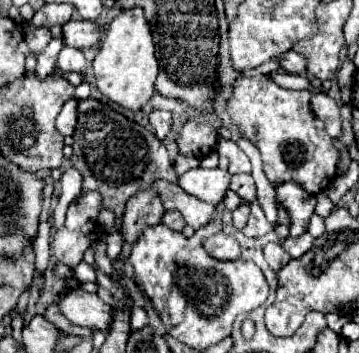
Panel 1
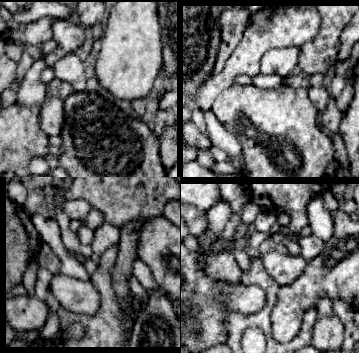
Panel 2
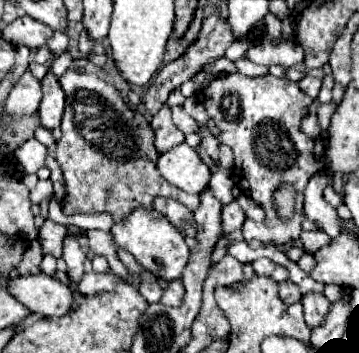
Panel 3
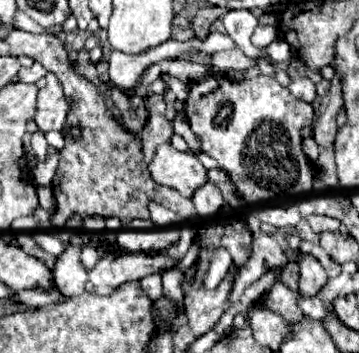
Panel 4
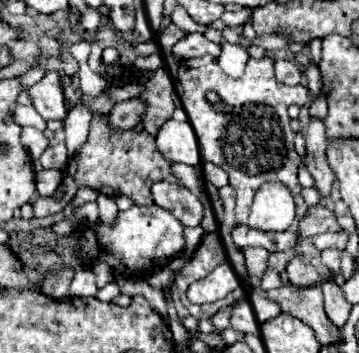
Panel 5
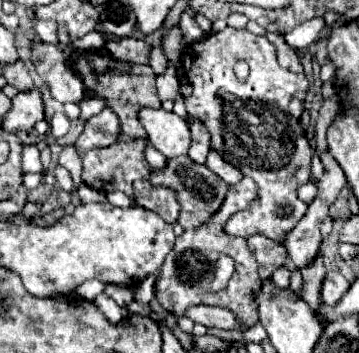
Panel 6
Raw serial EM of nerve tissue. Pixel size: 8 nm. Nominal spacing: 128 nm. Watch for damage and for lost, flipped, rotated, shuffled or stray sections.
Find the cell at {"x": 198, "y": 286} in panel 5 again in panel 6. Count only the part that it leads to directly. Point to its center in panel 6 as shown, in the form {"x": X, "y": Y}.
{"x": 225, "y": 265}

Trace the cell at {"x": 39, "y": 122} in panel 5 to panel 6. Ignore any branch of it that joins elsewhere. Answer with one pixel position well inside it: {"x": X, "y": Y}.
{"x": 1, "y": 103}

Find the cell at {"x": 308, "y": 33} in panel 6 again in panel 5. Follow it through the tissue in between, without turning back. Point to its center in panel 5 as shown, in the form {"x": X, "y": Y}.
{"x": 269, "y": 43}

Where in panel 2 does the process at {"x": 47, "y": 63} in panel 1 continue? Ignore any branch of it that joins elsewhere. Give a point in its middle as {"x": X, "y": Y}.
{"x": 32, "y": 93}

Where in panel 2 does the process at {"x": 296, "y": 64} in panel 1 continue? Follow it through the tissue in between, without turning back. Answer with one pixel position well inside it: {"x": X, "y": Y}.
{"x": 284, "y": 61}

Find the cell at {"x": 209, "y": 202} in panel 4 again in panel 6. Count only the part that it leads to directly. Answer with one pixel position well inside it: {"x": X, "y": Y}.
{"x": 200, "y": 147}

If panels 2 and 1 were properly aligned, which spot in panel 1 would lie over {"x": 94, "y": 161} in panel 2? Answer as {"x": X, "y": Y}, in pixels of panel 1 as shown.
{"x": 101, "y": 157}

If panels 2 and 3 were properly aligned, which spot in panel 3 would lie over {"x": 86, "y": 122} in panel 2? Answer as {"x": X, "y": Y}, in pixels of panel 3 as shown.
{"x": 91, "y": 117}

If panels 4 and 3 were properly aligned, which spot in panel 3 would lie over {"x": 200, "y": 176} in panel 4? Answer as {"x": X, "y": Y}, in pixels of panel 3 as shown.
{"x": 199, "y": 161}

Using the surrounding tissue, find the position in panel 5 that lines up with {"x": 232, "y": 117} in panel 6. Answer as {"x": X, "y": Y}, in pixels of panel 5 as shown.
{"x": 223, "y": 120}

